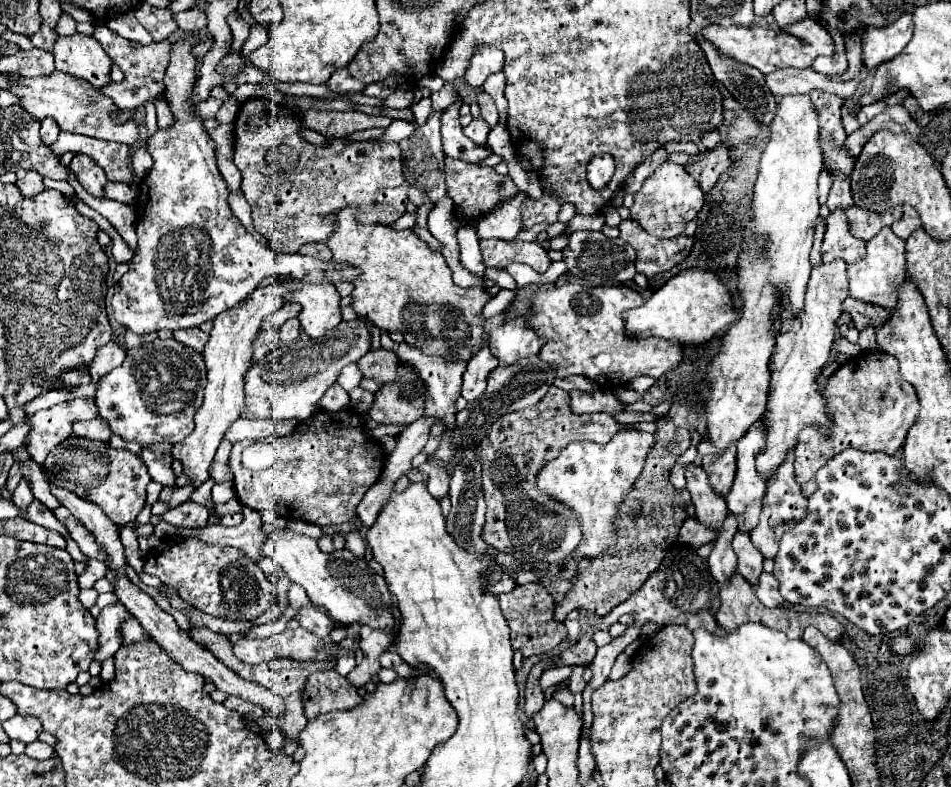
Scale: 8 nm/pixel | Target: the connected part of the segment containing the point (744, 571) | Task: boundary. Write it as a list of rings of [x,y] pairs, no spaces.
[[[735,533],[733,537],[733,549],[737,553],[737,559],[739,559],[739,567],[737,571],[751,583],[751,585],[757,585],[757,579],[763,571],[763,555],[759,553],[759,549],[753,547],[751,539],[749,539],[749,533]]]

